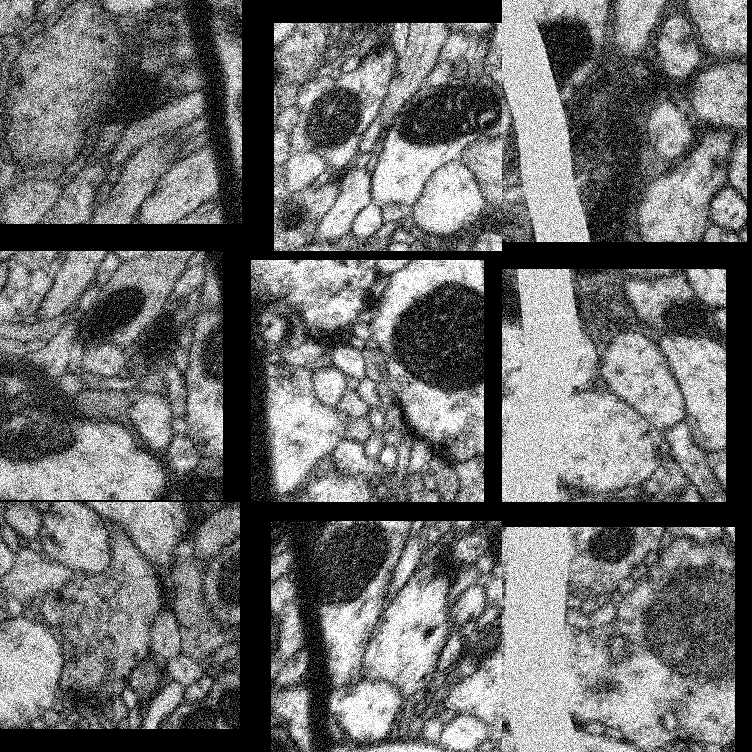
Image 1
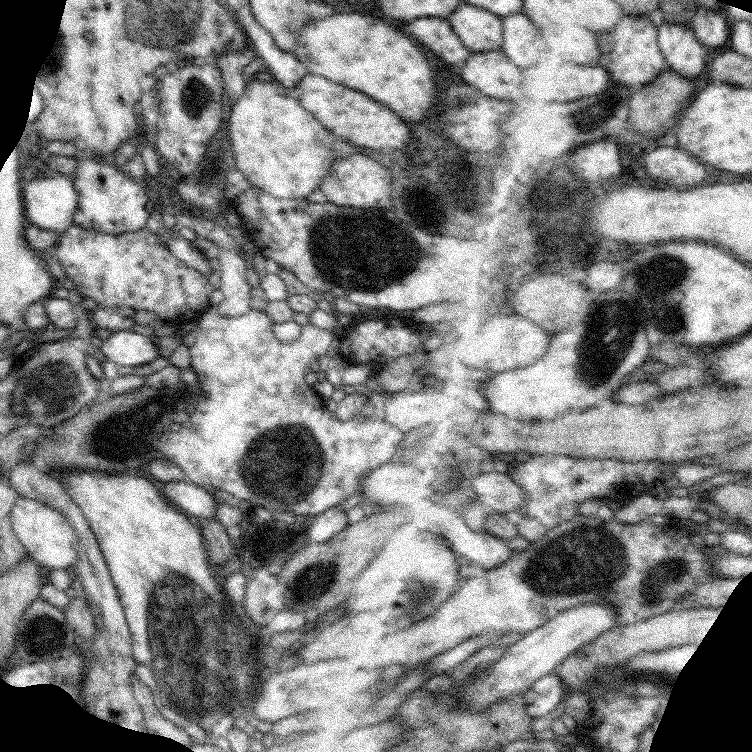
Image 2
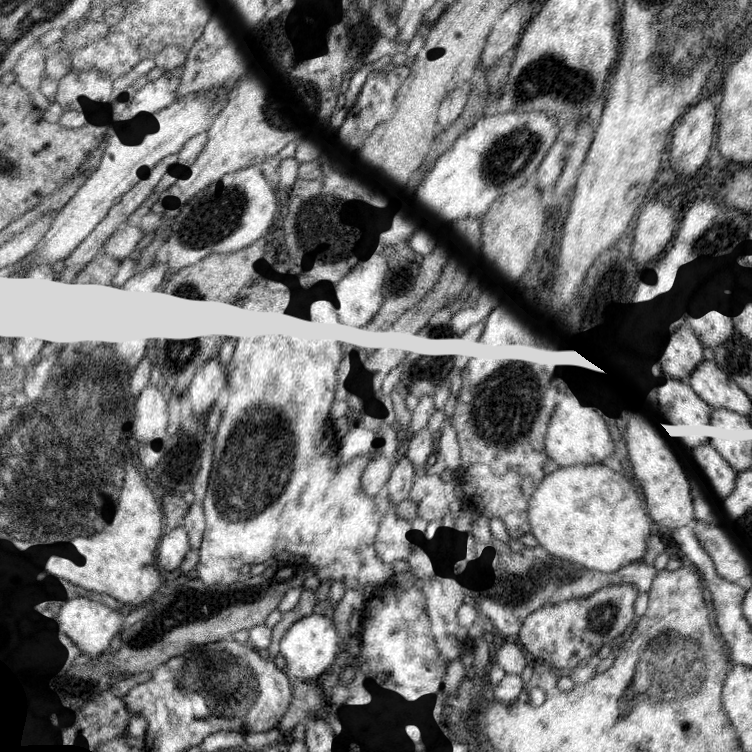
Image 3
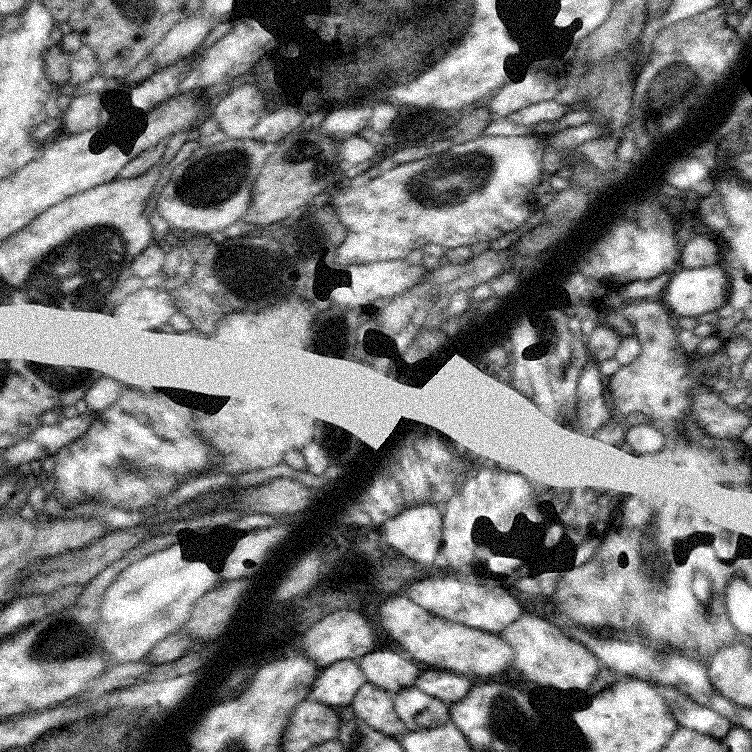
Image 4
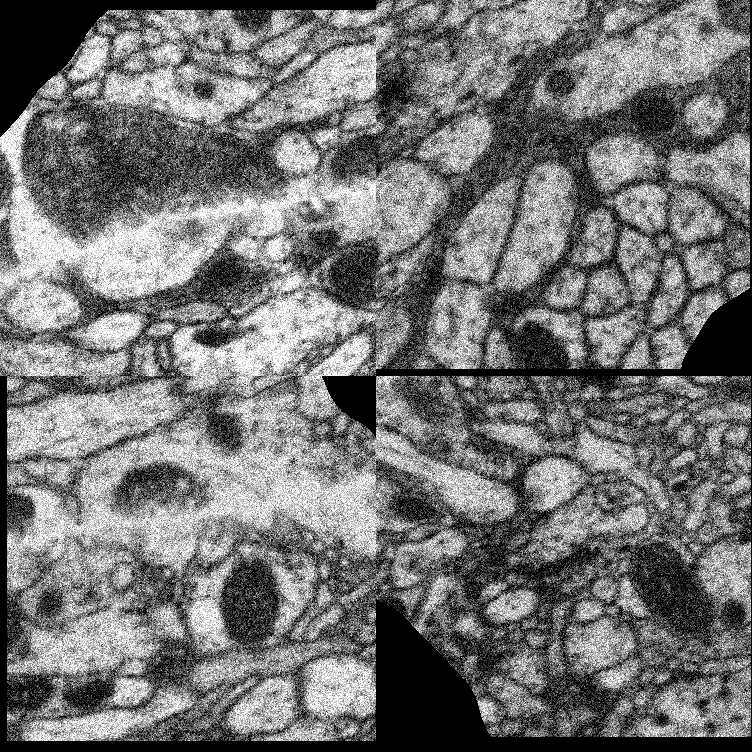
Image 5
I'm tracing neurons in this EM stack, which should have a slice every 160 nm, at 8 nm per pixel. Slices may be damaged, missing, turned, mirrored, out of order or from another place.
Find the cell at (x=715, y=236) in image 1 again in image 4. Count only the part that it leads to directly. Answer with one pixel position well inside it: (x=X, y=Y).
(x=390, y=671)

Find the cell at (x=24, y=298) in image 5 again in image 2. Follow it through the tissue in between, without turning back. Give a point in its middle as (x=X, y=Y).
(x=44, y=533)

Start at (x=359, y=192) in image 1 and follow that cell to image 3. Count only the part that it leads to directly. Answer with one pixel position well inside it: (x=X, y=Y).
(x=359, y=294)

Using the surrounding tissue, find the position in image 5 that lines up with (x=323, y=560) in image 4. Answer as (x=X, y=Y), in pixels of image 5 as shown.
(x=565, y=85)

